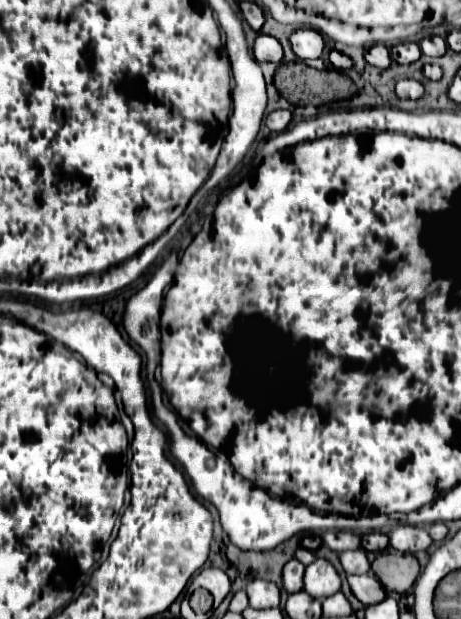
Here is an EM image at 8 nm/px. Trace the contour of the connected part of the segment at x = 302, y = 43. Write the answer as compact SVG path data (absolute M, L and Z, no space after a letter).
M299 28L291 34L291 46L293 46L293 52L301 60L313 60L313 58L321 56L325 44L323 44L323 38L317 30Z

